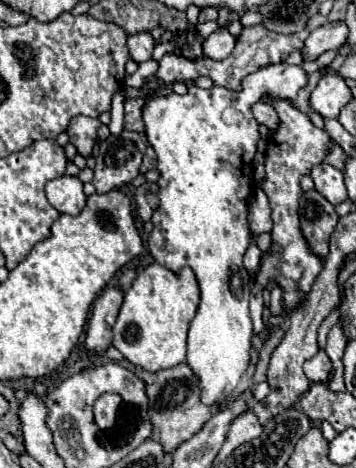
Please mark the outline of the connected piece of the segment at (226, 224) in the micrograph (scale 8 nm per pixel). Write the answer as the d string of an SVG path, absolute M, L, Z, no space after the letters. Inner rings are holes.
M278 63L278 65L268 65L264 69L258 69L256 73L248 75L244 81L242 81L242 87L238 91L228 91L224 87L212 87L212 89L200 89L196 85L190 85L188 87L188 93L186 95L176 95L176 93L170 93L170 95L158 95L158 93L152 93L146 97L146 103L144 103L144 109L142 109L142 119L144 119L144 125L146 125L146 139L148 143L154 147L156 155L158 155L158 173L160 173L160 179L158 179L158 209L154 211L152 215L152 223L154 223L154 229L148 237L148 249L154 257L156 263L160 263L162 267L166 267L168 271L172 273L180 273L180 269L184 267L190 267L196 275L196 281L198 281L198 287L200 287L200 305L198 305L198 311L196 311L196 317L192 319L190 323L190 331L188 331L188 357L186 357L186 363L194 369L194 373L198 375L200 379L200 385L202 385L202 403L206 405L212 405L212 403L220 403L224 401L226 397L230 397L238 383L240 383L240 377L246 373L248 365L250 365L250 349L252 349L252 319L248 315L248 301L250 301L250 277L248 277L248 269L244 267L242 259L244 259L244 253L246 249L256 243L258 235L250 231L250 225L248 225L248 201L252 197L252 191L254 191L254 179L252 179L252 163L250 159L254 159L256 155L256 143L260 139L260 123L254 119L252 115L252 105L258 103L264 95L272 97L274 101L282 99L282 97L294 97L298 95L298 91L306 85L308 77L304 73L302 67L296 67L296 65L288 65L288 63Z

